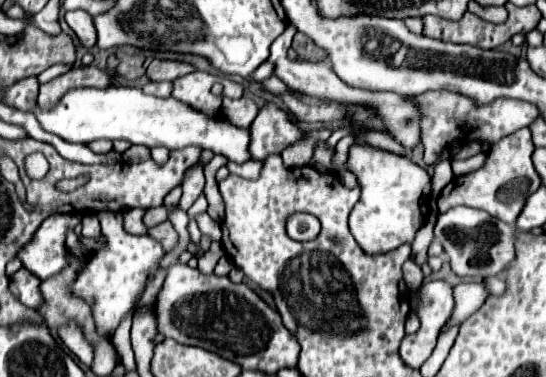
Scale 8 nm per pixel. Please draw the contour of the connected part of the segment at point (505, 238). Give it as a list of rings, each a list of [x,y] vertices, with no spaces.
[[[456,206],[438,216],[434,238],[444,246],[450,266],[460,278],[484,280],[502,272],[516,258],[516,232],[514,224],[506,224],[484,210]]]

